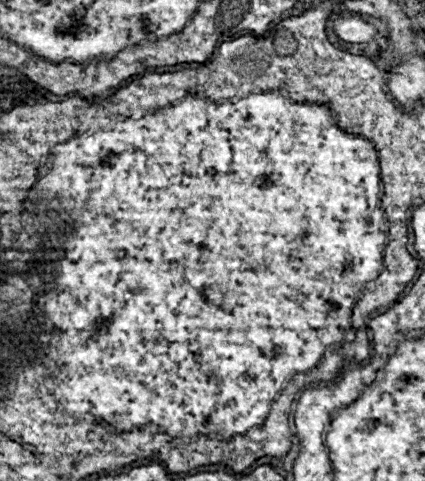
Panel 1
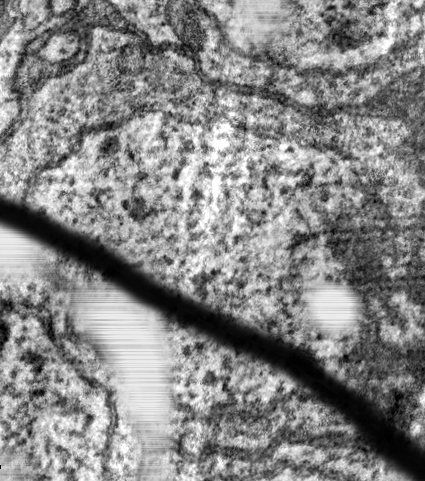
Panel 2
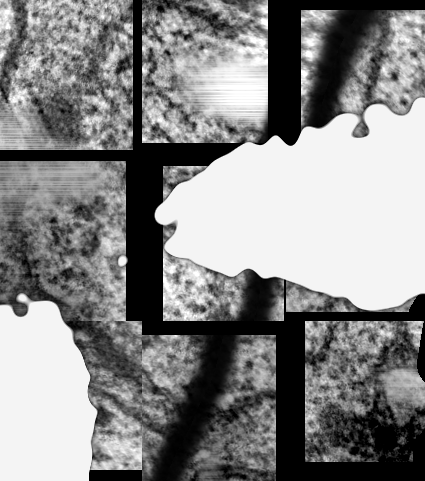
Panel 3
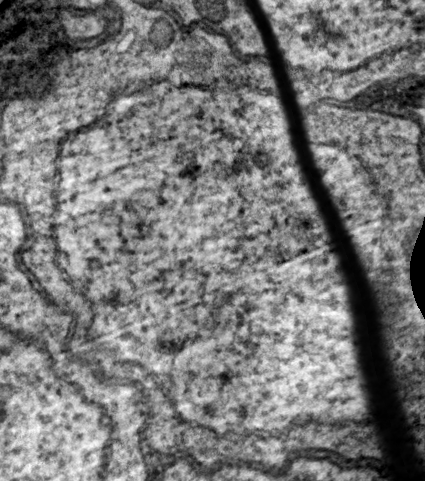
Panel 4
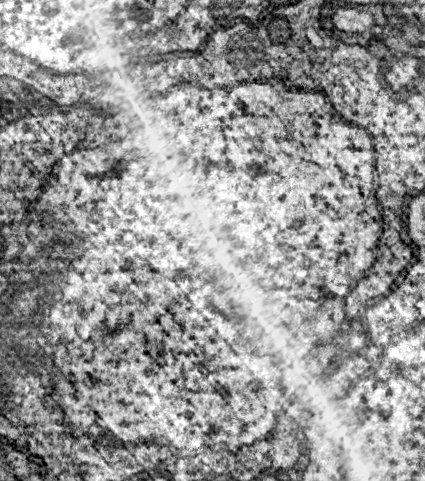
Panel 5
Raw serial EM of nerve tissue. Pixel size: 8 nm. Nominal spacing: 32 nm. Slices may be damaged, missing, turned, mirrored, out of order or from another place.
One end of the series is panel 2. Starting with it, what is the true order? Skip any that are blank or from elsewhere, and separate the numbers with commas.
2, 1, 5, 4, 3

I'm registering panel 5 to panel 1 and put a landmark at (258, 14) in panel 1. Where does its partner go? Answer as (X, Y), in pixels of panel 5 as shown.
(252, 3)

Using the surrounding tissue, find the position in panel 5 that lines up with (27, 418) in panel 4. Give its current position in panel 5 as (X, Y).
(404, 411)

